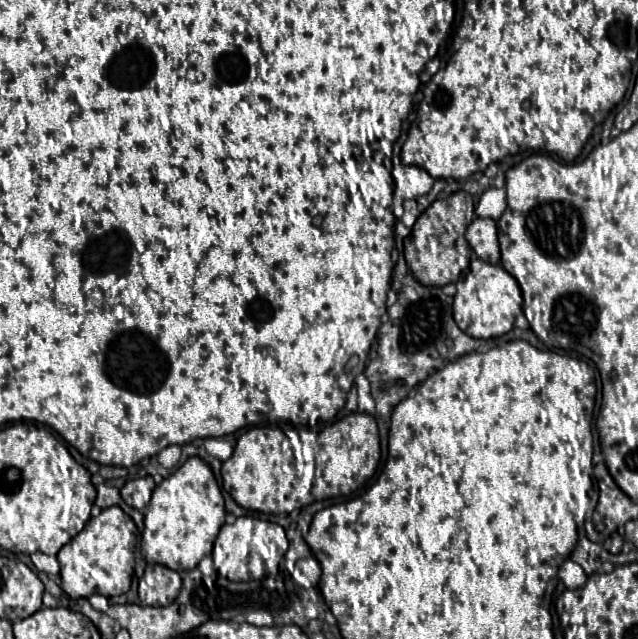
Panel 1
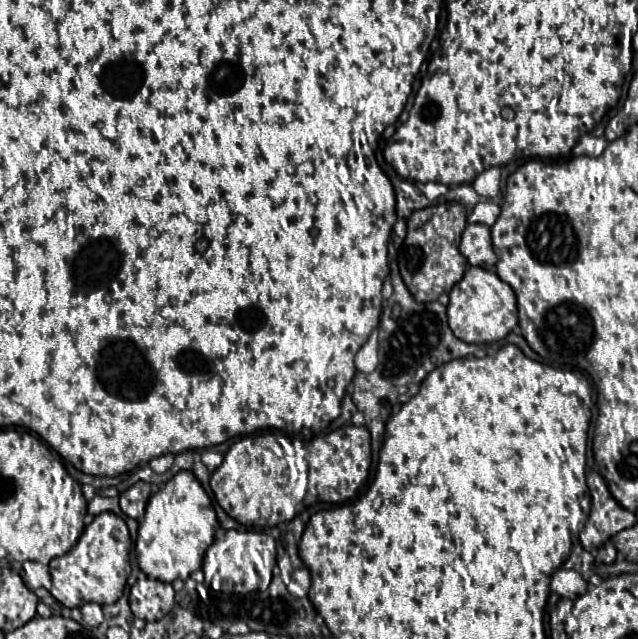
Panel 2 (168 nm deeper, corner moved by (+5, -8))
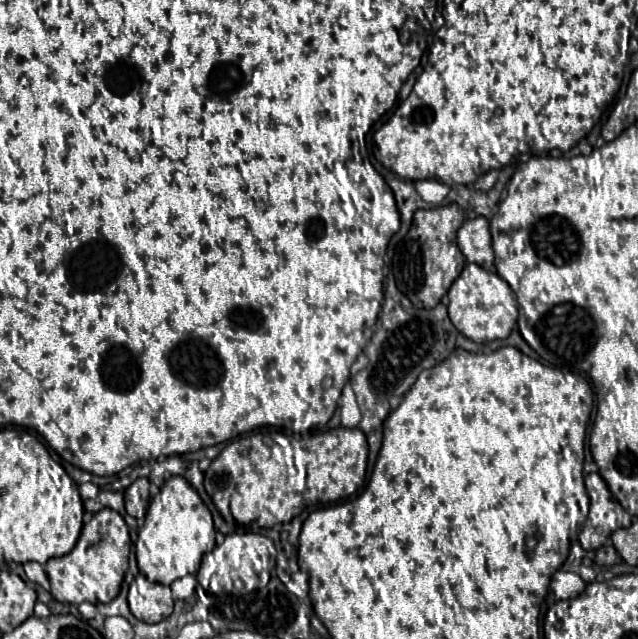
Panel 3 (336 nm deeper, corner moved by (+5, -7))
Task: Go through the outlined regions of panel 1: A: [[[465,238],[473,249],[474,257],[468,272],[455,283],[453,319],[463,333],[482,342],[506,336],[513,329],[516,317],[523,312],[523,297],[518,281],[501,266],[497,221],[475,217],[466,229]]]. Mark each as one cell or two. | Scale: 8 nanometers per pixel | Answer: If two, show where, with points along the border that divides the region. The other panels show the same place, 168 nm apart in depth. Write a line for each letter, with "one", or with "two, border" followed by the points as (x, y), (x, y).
A: two, border (474, 257), (476, 256), (500, 266)

